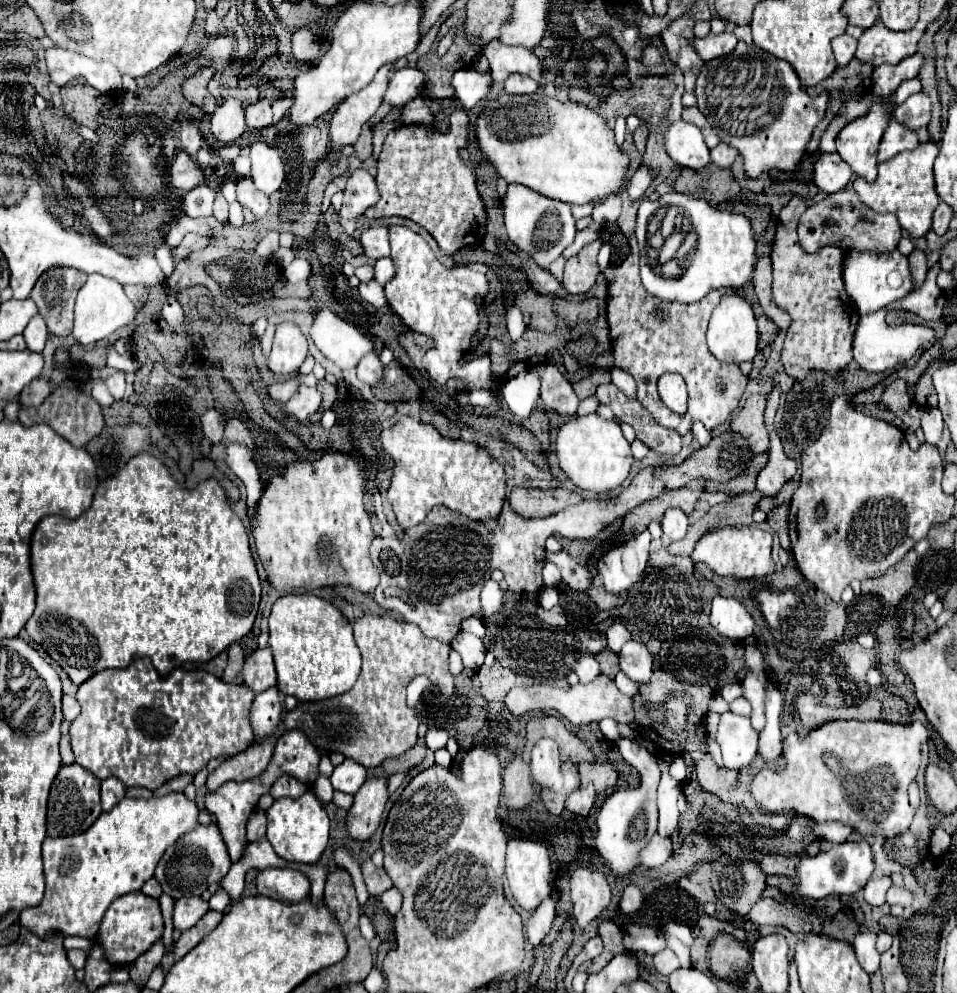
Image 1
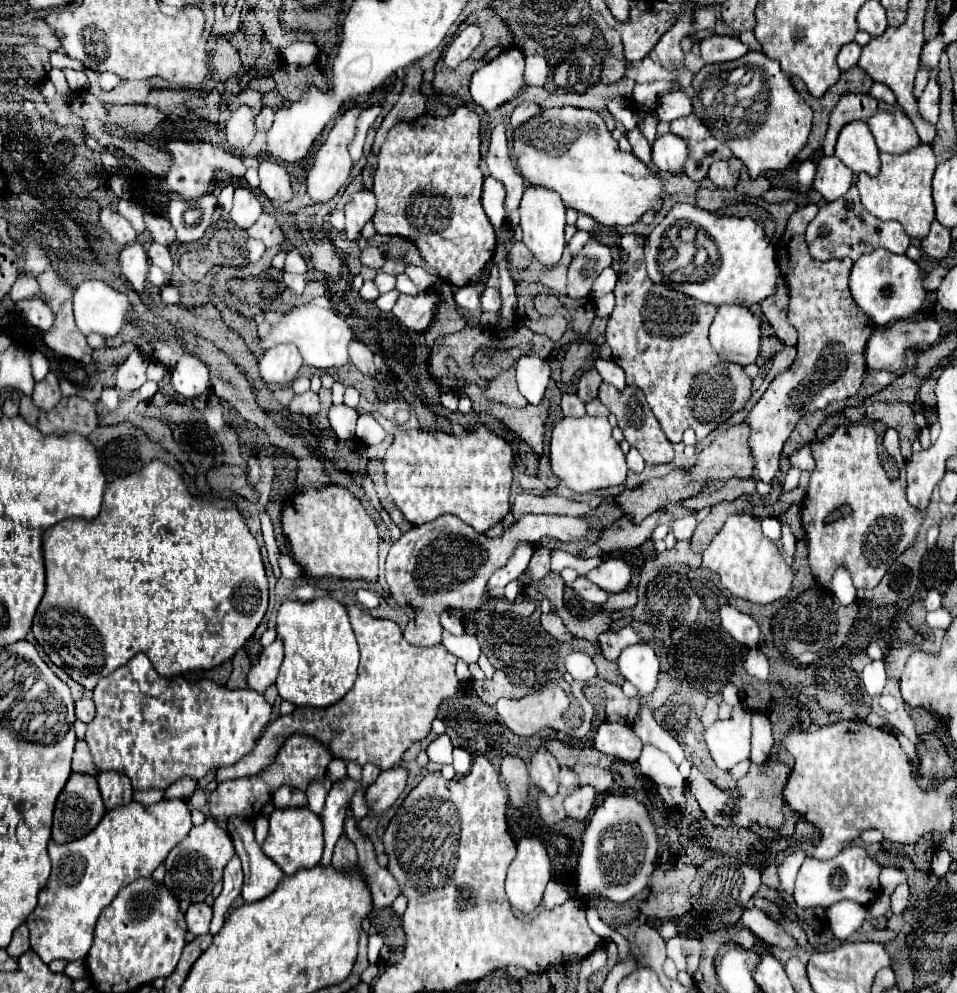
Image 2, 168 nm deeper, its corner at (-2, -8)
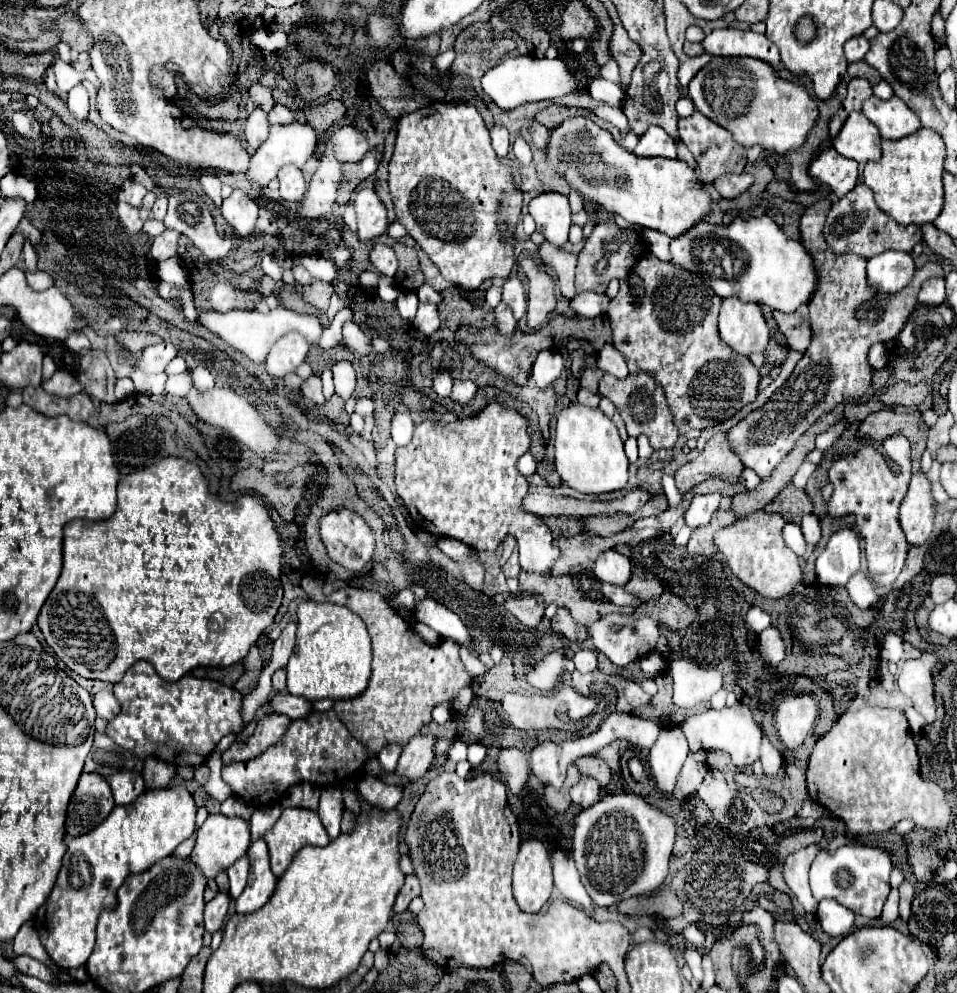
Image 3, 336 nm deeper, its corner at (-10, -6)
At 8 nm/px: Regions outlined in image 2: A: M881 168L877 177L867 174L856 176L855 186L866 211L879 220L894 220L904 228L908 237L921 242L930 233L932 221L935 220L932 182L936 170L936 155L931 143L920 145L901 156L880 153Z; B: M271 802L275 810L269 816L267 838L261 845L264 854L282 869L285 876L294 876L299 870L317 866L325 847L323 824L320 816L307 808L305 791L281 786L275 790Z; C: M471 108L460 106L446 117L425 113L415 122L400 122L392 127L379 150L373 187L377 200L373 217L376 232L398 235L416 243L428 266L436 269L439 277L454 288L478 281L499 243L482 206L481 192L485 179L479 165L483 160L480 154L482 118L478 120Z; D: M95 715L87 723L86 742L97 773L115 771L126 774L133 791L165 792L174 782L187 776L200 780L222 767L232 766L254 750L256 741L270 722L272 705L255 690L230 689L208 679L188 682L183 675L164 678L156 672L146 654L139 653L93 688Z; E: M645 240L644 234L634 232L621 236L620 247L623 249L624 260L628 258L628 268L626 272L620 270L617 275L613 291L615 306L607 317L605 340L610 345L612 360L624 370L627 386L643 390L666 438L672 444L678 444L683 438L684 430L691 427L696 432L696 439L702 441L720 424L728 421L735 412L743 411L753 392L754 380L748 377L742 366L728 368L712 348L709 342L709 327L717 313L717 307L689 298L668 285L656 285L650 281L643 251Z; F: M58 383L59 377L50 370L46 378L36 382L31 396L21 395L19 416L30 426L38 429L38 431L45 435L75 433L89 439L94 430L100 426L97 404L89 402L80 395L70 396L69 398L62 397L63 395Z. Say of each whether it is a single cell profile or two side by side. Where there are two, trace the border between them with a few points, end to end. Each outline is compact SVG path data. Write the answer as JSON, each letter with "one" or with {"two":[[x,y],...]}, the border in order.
{"A":"one","B":{"two":[[306,807],[287,806],[275,808]]},"C":"one","D":"one","E":"one","F":{"two":[[31,396],[32,402],[42,409],[49,409],[63,397]]}}

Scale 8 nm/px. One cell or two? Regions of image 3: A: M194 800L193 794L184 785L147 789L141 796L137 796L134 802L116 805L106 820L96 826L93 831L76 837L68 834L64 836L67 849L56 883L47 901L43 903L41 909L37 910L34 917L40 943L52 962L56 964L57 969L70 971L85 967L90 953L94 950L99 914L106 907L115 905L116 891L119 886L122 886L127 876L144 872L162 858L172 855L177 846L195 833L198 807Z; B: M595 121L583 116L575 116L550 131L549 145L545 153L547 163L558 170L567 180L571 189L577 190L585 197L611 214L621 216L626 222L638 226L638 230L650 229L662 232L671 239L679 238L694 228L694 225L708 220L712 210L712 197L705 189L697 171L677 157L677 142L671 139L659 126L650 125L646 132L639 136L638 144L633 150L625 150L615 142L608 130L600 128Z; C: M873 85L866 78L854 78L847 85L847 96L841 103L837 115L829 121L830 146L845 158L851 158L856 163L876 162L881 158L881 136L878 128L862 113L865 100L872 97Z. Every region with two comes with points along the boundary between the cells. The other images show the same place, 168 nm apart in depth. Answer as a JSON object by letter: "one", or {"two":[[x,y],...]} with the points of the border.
{"A":"one","B":{"two":[[630,151],[640,157],[677,157]]},"C":{"two":[[861,111],[852,111],[831,139]]}}

